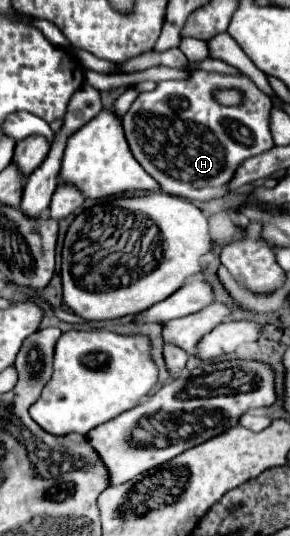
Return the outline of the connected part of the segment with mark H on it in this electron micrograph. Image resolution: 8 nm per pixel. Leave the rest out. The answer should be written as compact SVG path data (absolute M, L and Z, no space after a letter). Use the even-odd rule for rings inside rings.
M196 70L192 72L190 80L160 82L154 92L140 94L124 114L124 132L134 158L160 184L162 192L188 200L214 200L228 194L226 186L234 178L242 160L274 148L274 140L268 128L270 110L272 100L260 92L248 76L222 76ZM216 90L238 90L246 100L236 106L222 106L218 100L214 100Z

